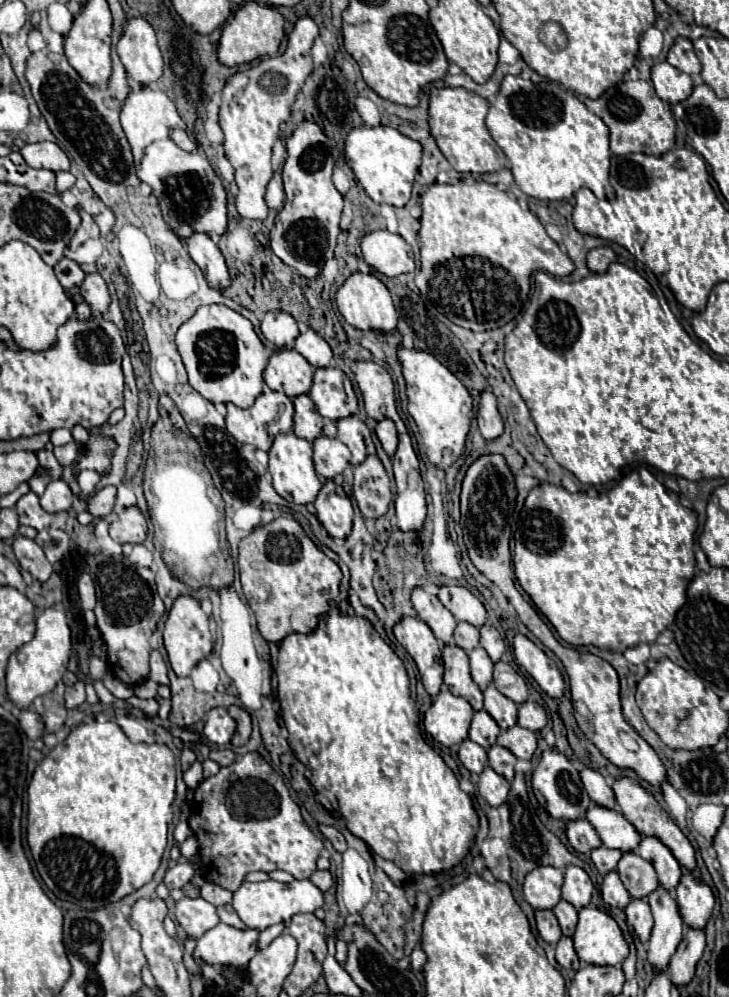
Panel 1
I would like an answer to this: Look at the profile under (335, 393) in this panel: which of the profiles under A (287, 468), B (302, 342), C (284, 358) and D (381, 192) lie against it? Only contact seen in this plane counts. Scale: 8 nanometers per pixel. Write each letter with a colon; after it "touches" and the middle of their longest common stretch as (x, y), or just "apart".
A: apart
B: touches (323, 367)
C: touches (312, 381)
D: apart

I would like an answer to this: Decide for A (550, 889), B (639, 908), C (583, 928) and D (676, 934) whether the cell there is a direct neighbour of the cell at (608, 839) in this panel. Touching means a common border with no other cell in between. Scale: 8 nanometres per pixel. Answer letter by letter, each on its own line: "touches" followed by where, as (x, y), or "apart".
A: apart
B: apart
C: apart
D: apart

